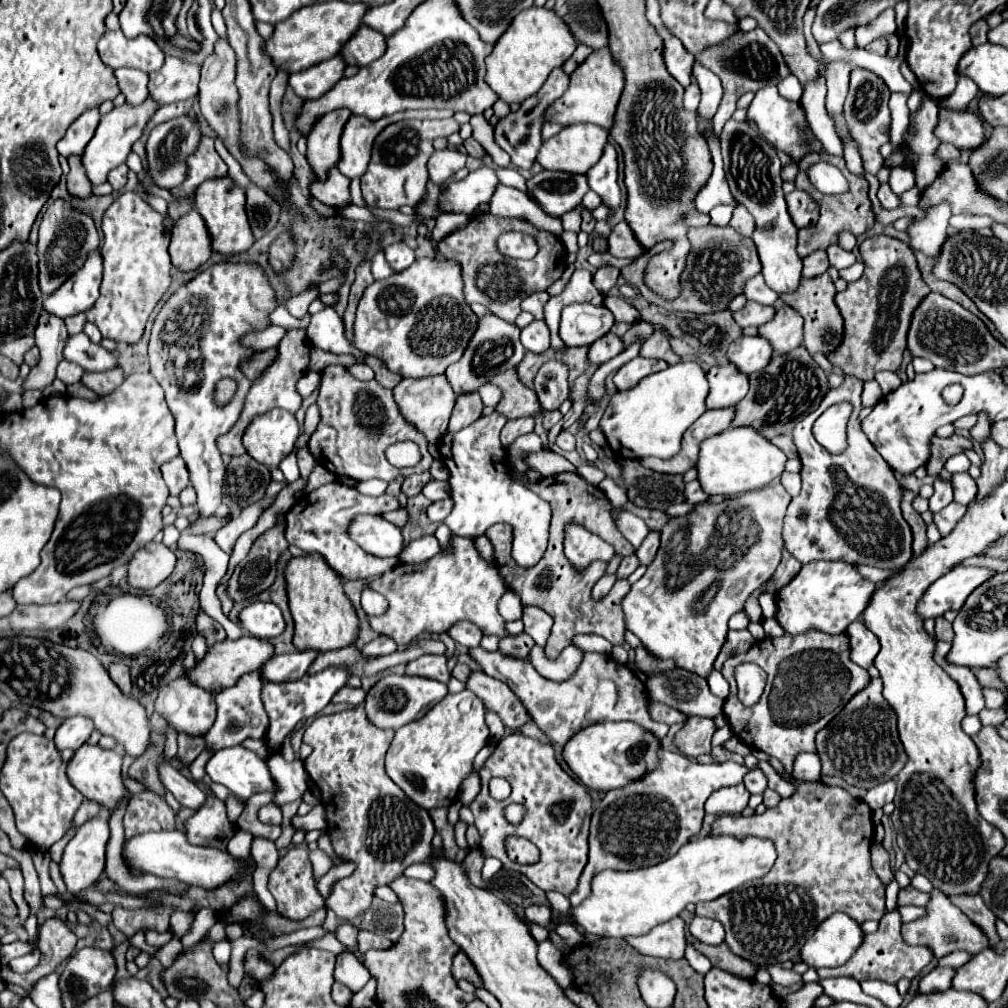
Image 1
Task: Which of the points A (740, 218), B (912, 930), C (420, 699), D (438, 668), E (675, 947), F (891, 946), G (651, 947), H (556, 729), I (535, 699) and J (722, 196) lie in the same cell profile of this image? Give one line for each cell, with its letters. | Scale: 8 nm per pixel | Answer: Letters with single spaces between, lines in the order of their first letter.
A
B
C
D
E G
F
H I
J

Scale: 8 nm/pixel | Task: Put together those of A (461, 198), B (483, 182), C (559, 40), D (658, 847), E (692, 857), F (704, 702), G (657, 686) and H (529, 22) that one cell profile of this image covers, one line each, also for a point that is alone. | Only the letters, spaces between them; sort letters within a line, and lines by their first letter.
A B
C H
D
E
F G

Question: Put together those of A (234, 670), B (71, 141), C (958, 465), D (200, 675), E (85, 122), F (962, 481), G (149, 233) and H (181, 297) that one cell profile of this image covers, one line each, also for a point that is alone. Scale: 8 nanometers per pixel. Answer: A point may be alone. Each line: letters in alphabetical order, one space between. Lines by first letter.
A D
B E
C
F
G
H

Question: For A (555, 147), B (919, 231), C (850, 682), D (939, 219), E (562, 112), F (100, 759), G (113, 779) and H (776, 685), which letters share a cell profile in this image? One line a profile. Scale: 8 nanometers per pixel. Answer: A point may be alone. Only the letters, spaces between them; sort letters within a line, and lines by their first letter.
A
B D
C H
E
F G

